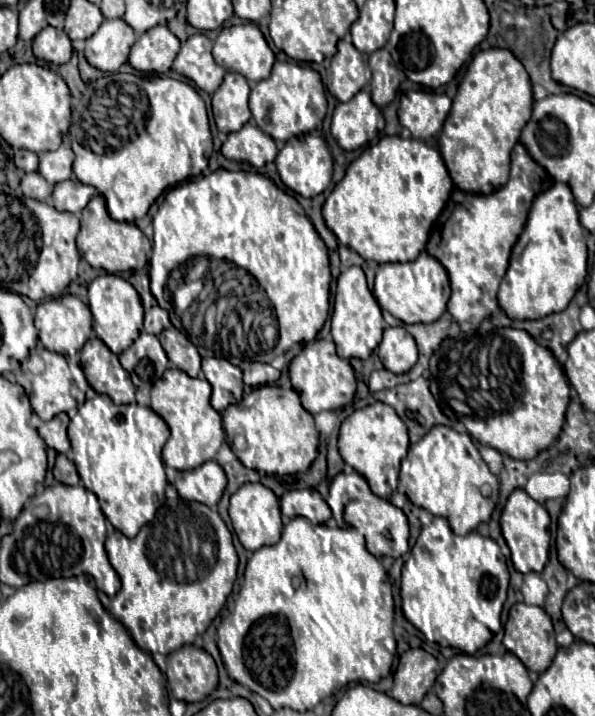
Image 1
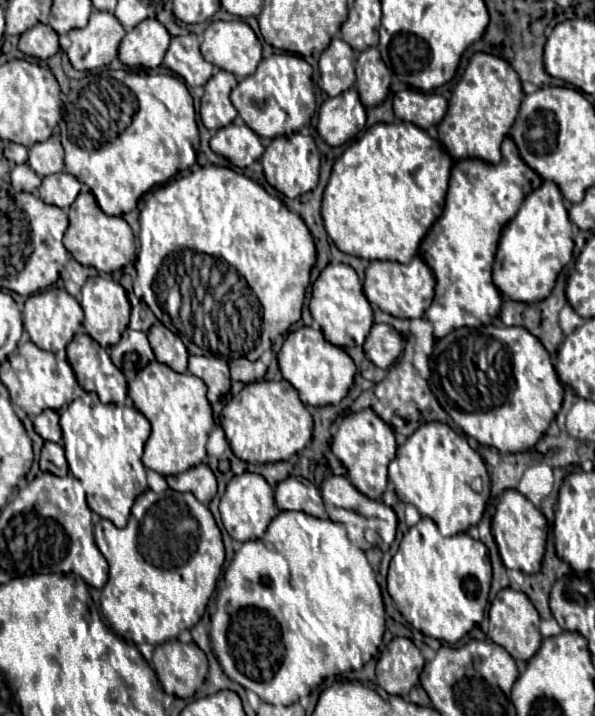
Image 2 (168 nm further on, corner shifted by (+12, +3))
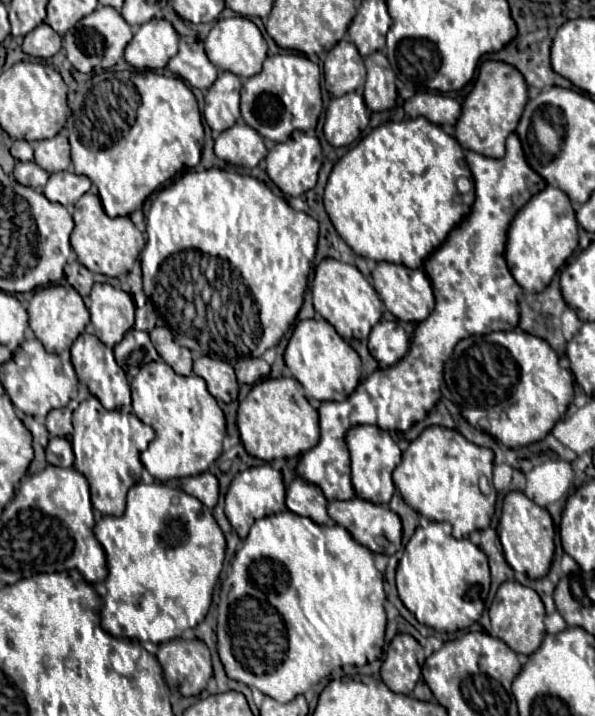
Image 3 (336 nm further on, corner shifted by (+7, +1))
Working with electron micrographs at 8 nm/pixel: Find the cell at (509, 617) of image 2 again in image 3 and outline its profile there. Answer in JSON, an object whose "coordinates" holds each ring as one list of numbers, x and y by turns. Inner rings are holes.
{"coordinates":[[503,582,491,608,488,608,488,614,491,622,490,635,509,644,513,652,529,656,541,646,541,640,545,636,545,608,535,590,521,586,519,582]]}

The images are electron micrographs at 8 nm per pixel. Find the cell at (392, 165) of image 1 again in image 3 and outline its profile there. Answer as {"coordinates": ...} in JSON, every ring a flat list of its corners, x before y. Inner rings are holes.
{"coordinates":[[425,118,387,122,373,128,333,166,323,202,335,230,355,254,375,262,385,260,405,264,407,268,419,268,423,260,445,240,449,230,465,218,473,204,473,194,461,194,455,186,461,176,471,180,471,170,465,162,463,148,453,136,445,134]]}

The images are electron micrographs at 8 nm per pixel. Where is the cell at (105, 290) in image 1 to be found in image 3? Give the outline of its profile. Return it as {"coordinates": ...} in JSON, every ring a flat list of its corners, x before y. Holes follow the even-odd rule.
{"coordinates":[[95,284,89,296,89,312,91,312,91,324,95,336,109,348,119,344,129,328,133,328,133,320,129,320,129,312,135,310,135,304,127,292,121,288,115,288,111,284]]}

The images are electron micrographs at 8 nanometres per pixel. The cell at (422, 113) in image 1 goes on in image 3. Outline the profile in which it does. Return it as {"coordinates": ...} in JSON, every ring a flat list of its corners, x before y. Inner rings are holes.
{"coordinates":[[417,92,415,96,411,96,405,102,405,112,411,118,427,118,433,124,455,124,459,114,461,114,461,106,459,102,455,102,449,96,443,94,429,94,429,92]]}

